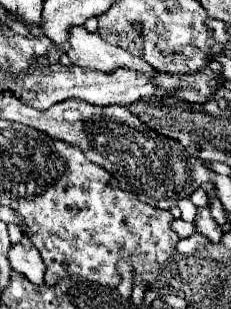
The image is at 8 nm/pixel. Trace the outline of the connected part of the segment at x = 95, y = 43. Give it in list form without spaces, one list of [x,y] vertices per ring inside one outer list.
[[[82,25],[70,29],[70,51],[68,57],[74,65],[82,69],[94,69],[102,73],[114,73],[118,69],[142,73],[150,79],[156,77],[156,69],[144,63],[144,59],[136,59],[134,55],[128,55],[122,47],[106,43],[96,33],[86,31]]]

